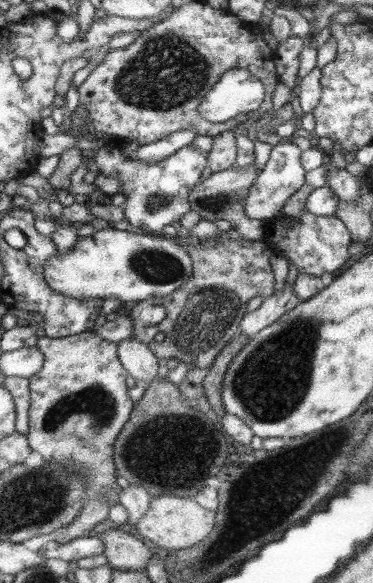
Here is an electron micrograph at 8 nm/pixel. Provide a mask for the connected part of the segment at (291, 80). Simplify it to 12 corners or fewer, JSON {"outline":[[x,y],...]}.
{"outline":[[306,39],[278,42],[275,73],[291,90],[298,84]]}

